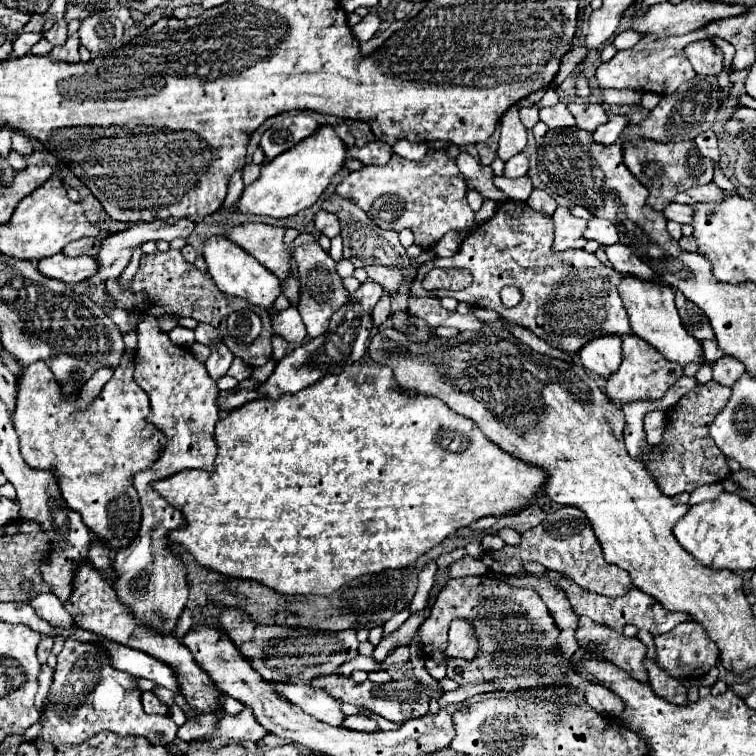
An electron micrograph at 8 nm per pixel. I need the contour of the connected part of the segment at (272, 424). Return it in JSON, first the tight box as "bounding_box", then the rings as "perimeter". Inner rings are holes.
{"bounding_box":[154,363,548,595],"perimeter":[[[376,363],[350,365],[340,375],[322,377],[320,381],[316,381],[316,385],[310,385],[300,393],[288,393],[288,397],[280,397],[280,401],[248,401],[246,405],[230,411],[216,423],[214,439],[218,451],[212,473],[190,469],[154,483],[154,489],[164,495],[168,503],[176,505],[184,513],[184,519],[188,523],[186,527],[172,531],[170,541],[184,545],[202,567],[214,569],[230,577],[258,581],[284,595],[332,595],[346,581],[356,579],[360,575],[380,573],[386,569],[404,569],[414,563],[420,555],[440,545],[446,537],[454,535],[460,527],[466,527],[472,521],[478,521],[480,517],[502,517],[520,513],[538,499],[548,479],[548,473],[544,473],[540,467],[528,465],[526,461],[504,453],[496,443],[484,437],[484,433],[472,419],[454,413],[452,409],[442,405],[440,399],[400,389],[396,385],[392,369]]]}

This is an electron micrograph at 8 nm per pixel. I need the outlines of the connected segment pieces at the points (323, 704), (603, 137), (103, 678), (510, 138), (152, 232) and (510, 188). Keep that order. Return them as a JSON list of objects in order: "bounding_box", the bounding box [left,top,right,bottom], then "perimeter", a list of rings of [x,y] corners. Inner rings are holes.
[{"bounding_box":[274,683,344,727],"perimeter":[[[274,683],[274,687],[278,689],[278,693],[288,697],[288,701],[302,707],[304,713],[332,727],[344,727],[344,713],[340,709],[342,701],[332,697],[324,689],[316,689],[306,683]]]},{"bounding_box":[592,115,628,145],"perimeter":[[[616,115],[616,117],[612,117],[608,123],[600,125],[600,127],[594,131],[592,139],[594,139],[596,143],[602,143],[602,145],[612,145],[612,143],[618,141],[618,137],[620,137],[620,133],[622,133],[622,129],[624,129],[626,125],[628,125],[628,117]]]},{"bounding_box":[38,639,178,749],"perimeter":[[[66,639],[40,717],[42,733],[38,737],[38,747],[42,743],[52,743],[54,749],[60,745],[78,745],[102,731],[112,731],[120,737],[144,737],[152,745],[172,743],[178,729],[176,723],[166,715],[146,715],[140,695],[132,675],[112,669],[106,651],[100,645]]]},{"bounding_box":[498,107,528,163],"perimeter":[[[518,107],[508,109],[508,113],[502,117],[502,135],[498,143],[498,157],[506,163],[516,153],[524,151],[526,147],[526,133],[528,129],[522,125],[518,117]]]},{"bounding_box":[88,219,192,283],"perimeter":[[[180,219],[176,223],[138,223],[126,231],[114,233],[100,241],[100,251],[96,255],[98,271],[88,279],[88,283],[104,283],[106,279],[116,279],[122,275],[130,263],[130,255],[136,247],[146,241],[172,241],[178,237],[188,237],[192,233],[192,221]]]},{"bounding_box":[493,176,532,201],"perimeter":[[[494,176],[493,184],[498,189],[502,189],[514,201],[526,201],[530,197],[530,193],[532,193],[532,181],[530,181],[530,177],[508,179],[505,176]]]}]

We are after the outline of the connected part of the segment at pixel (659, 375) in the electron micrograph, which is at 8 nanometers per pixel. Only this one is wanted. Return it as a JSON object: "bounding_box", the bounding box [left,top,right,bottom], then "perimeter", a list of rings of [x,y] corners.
{"bounding_box":[606,335,682,409],"perimeter":[[[626,335],[622,341],[622,365],[620,369],[610,377],[610,381],[606,383],[606,395],[608,401],[616,403],[620,409],[632,401],[656,401],[662,399],[664,393],[682,377],[682,367],[666,361],[652,345],[648,345],[646,341],[642,341],[636,335]]]}

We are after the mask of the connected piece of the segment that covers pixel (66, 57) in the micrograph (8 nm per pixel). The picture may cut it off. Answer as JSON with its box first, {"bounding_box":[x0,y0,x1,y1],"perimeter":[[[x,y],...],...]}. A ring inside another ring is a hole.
{"bounding_box":[50,33,80,63],"perimeter":[[[74,33],[74,35],[68,37],[68,41],[64,45],[54,47],[50,57],[52,59],[60,59],[60,61],[68,61],[68,63],[78,63],[80,61],[78,47],[80,47],[80,37],[78,37],[78,33]]]}

